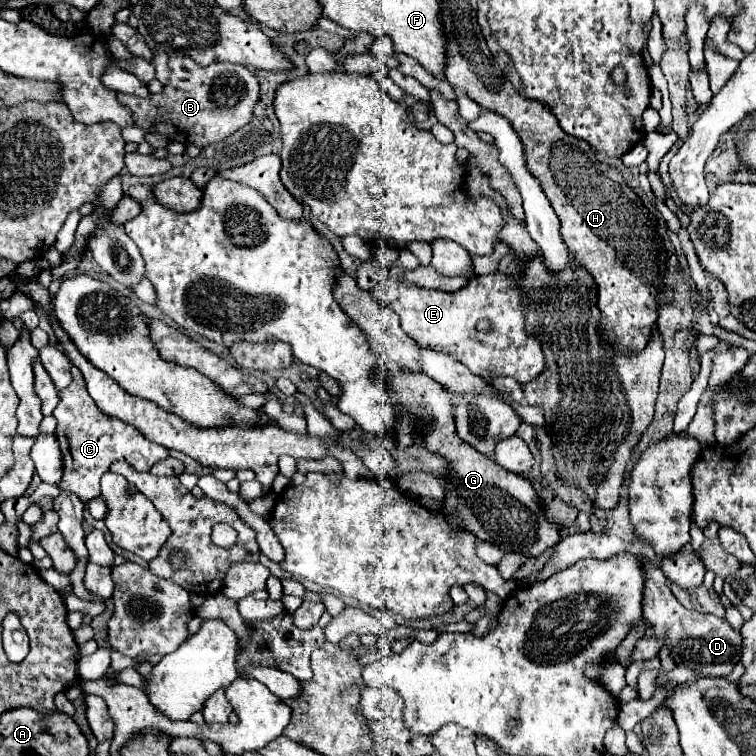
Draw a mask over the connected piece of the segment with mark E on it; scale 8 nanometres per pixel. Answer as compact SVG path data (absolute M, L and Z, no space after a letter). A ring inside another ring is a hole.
M494 273L494 275L476 275L468 281L466 287L454 293L444 293L444 291L434 291L434 289L422 289L406 281L398 279L386 279L378 283L372 289L372 295L376 301L384 307L390 307L392 311L398 313L400 325L408 337L412 337L416 343L448 353L460 363L464 363L474 375L490 381L496 377L514 377L518 383L528 383L532 381L542 369L544 369L544 353L540 349L540 343L534 337L528 337L524 333L524 303L522 303L522 293L518 283L514 279L508 279L504 273ZM486 317L492 323L492 333L480 333L476 331L478 319Z

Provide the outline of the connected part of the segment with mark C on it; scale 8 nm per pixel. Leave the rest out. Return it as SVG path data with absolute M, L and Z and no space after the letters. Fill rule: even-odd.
M72 365L72 377L74 377L72 383L58 393L60 403L54 409L54 417L58 421L56 439L60 441L60 451L64 457L64 475L62 475L62 481L58 483L58 487L62 491L76 493L84 503L88 503L90 499L100 495L100 477L108 471L108 467L116 459L128 461L138 471L150 471L150 467L156 461L168 457L168 449L164 449L162 445L150 443L132 425L102 413L96 407L94 399L88 395L80 369L74 365ZM112 447L122 447L122 449L112 451Z

